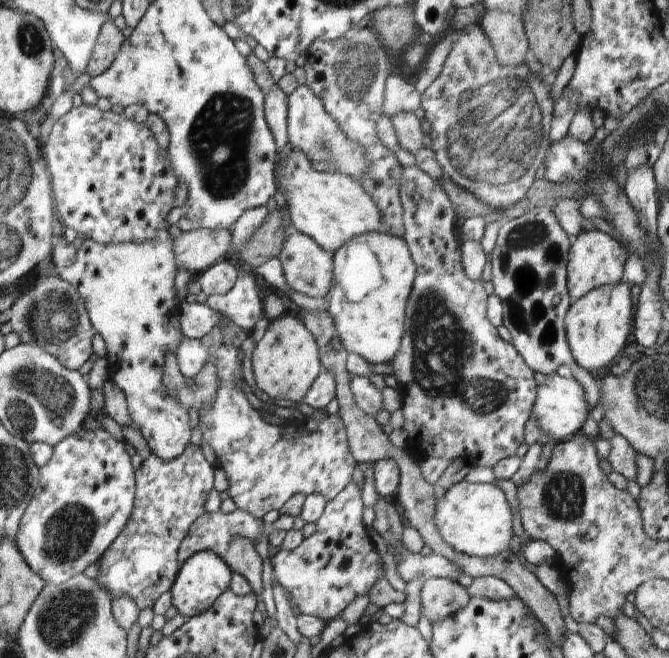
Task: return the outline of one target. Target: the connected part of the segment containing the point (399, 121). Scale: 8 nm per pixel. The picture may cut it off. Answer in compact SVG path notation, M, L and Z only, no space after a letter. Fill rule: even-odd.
M400 112L398 116L390 118L396 130L396 137L400 147L415 155L420 148L428 145L427 137L422 130L421 115L412 112Z

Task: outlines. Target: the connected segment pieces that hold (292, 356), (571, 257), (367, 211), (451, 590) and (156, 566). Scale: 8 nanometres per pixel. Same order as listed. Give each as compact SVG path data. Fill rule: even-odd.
M280 316L270 323L266 334L256 344L252 358L252 370L256 377L257 388L271 399L277 400L298 402L304 399L322 369L314 336L302 321L292 316Z
M582 231L570 246L568 254L568 293L572 302L578 302L582 296L600 286L614 286L622 282L624 264L629 256L628 250L617 239L601 231Z
M286 146L276 156L276 185L286 198L291 229L308 236L330 254L336 254L338 248L354 236L378 232L382 224L378 204L360 183L344 174L314 170L306 154L299 149Z
M443 577L430 578L424 581L420 590L421 614L424 614L432 625L436 620L442 620L466 608L470 598L467 588L457 581Z
M190 443L181 456L168 462L151 452L135 471L136 498L128 524L98 560L100 568L96 582L112 598L128 596L142 611L152 609L162 594L171 592L181 567L178 561L180 544L189 534L194 520L206 513L204 502L214 489L212 465L212 458L202 452L200 446Z

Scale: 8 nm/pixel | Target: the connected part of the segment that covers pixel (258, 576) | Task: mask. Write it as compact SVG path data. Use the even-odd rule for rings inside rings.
M234 536L228 544L228 550L221 558L228 564L231 571L244 576L252 593L258 600L262 600L262 592L265 589L262 579L263 561L252 542L244 536Z

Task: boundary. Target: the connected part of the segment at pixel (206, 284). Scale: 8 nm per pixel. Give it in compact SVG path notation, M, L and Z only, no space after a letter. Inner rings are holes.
M225 257L197 276L207 297L227 294L236 283L240 268L233 259Z

